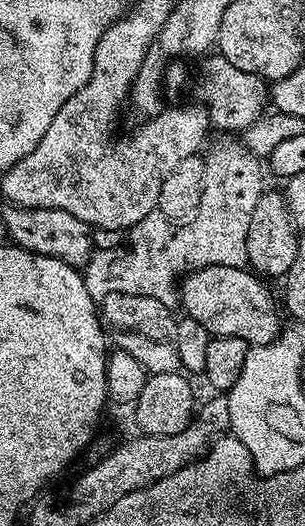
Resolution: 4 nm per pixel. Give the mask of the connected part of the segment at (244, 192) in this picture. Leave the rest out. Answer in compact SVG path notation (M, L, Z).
M224 135L218 143L214 144L209 153L206 153L205 156L205 164L204 164L204 175L203 175L203 183L201 185L201 193L200 193L200 201L199 207L197 209L197 215L194 219L179 223L179 222L171 222L168 221L165 215L162 213L160 208L156 208L148 215L145 215L144 218L140 219L138 223L134 224L127 230L125 241L120 244L116 248L108 248L108 249L99 249L95 250L93 254L90 256L87 265L83 268L83 279L86 283L86 287L89 291L94 295L101 295L102 293L106 293L108 295L108 313L104 316L105 320L111 321L111 324L114 323L118 327L124 327L127 325L128 321L126 318L120 314L120 305L136 305L140 301L144 301L148 298L152 298L156 301L160 301L167 297L168 293L175 292L176 282L174 283L174 277L178 276L179 278L182 274L185 274L187 271L191 271L194 269L200 269L203 266L226 266L226 267L240 267L245 268L248 262L248 256L246 255L246 236L250 227L250 218L253 215L254 207L257 206L258 199L261 194L266 191L266 185L264 185L264 171L260 165L261 160L255 156L248 148L244 145L244 143L235 136L232 135Z

